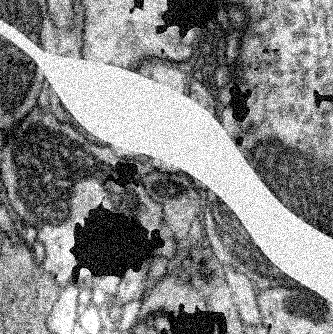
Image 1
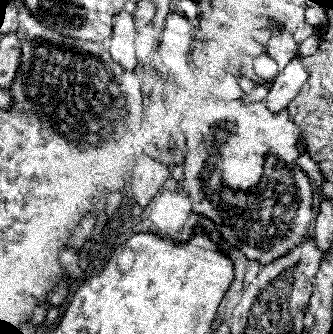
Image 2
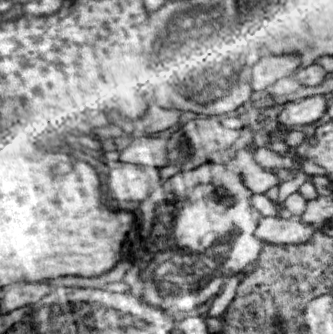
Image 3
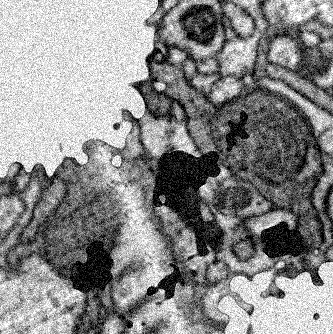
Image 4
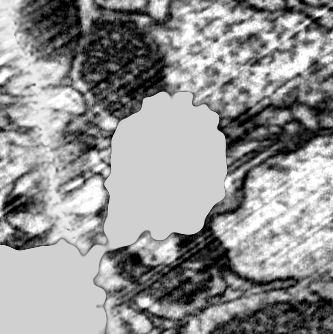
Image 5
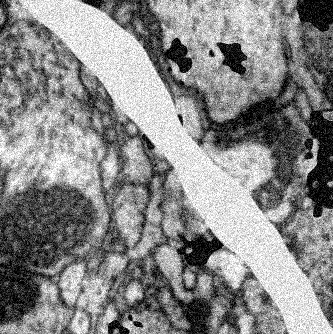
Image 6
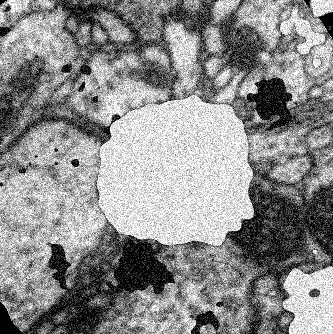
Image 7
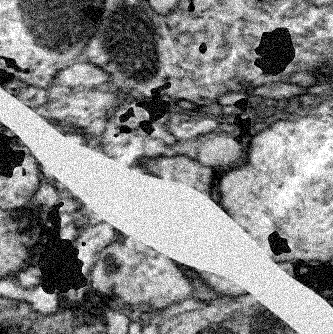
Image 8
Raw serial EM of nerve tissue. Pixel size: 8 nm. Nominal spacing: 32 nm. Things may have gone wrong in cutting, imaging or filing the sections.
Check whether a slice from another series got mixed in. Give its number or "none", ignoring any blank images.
4

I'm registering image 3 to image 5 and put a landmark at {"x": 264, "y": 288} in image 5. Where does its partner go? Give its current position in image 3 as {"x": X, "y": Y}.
{"x": 92, "y": 285}

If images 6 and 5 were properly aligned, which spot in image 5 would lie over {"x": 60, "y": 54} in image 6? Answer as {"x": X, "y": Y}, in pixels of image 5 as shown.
{"x": 291, "y": 84}

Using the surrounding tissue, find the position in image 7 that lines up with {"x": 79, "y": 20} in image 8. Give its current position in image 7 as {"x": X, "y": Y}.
{"x": 321, "y": 216}

